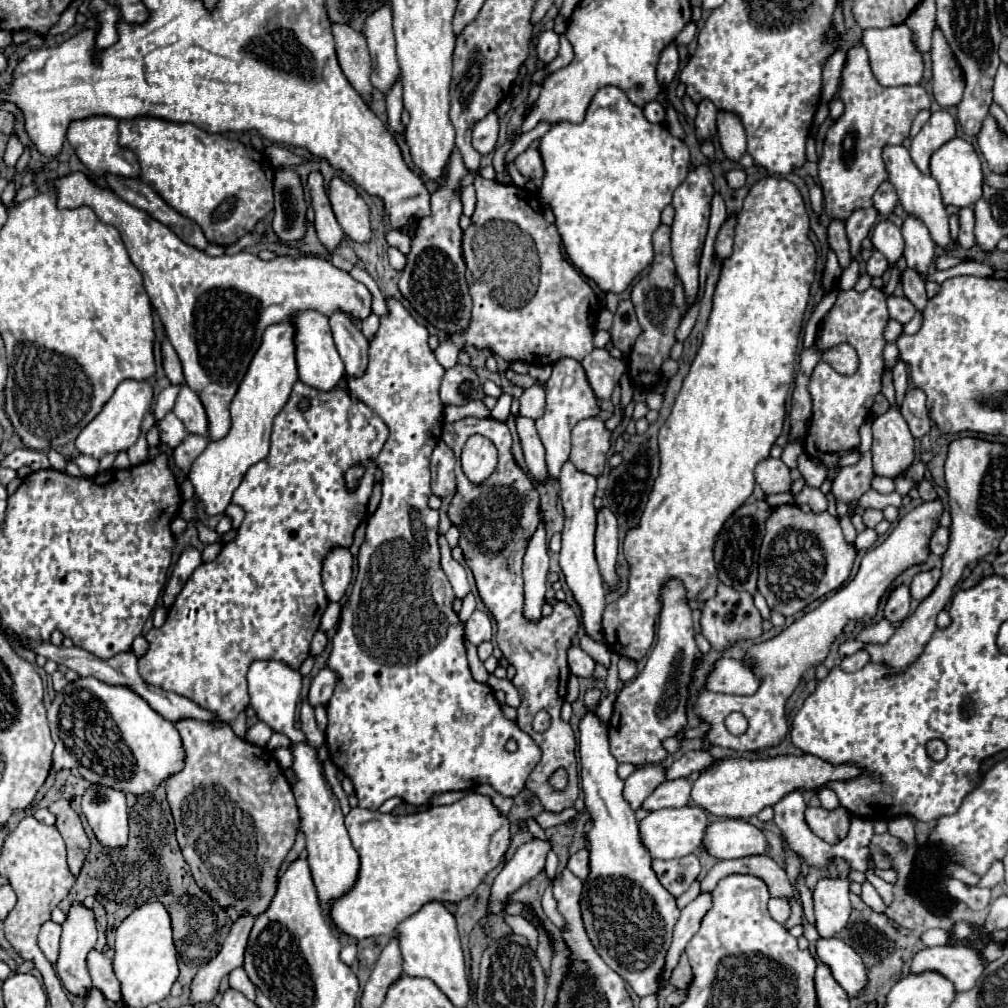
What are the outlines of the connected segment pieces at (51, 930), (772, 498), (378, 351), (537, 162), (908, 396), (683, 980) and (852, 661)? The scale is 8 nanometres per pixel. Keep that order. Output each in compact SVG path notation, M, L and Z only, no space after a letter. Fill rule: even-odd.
M47 921L39 931L39 947L51 963L55 963L59 955L59 937L61 937L61 925L53 921Z
M789 491L787 493L777 493L777 495L767 495L765 501L767 501L769 507L781 507L781 505L789 505L789 503L795 505L795 497Z
M387 299L387 307L389 307L389 315L381 317L381 327L377 331L377 337L373 341L379 341L369 355L369 371L365 371L363 377L359 379L347 379L349 383L349 393L353 397L357 397L363 403L371 403L373 411L385 421L385 425L389 427L389 439L383 445L383 451L377 457L377 463L383 471L383 499L379 509L371 515L369 523L367 523L367 533L365 533L365 541L361 545L361 553L357 555L359 561L365 563L357 563L359 565L359 573L355 579L355 587L351 589L351 597L347 601L347 607L351 611L341 611L341 621L339 621L339 629L331 641L331 653L327 659L327 667L337 675L337 685L335 685L335 693L331 697L331 701L327 703L327 715L329 715L329 727L325 733L325 741L327 741L327 749L329 749L329 757L331 761L337 765L339 771L343 771L355 787L355 795L359 799L359 807L365 809L379 809L383 801L391 799L391 797L401 797L403 801L411 803L411 805L429 805L429 801L441 793L447 791L463 791L463 789L473 789L481 783L489 783L493 785L501 795L519 795L525 787L525 779L527 775L533 771L533 767L539 763L541 759L541 747L537 747L537 743L517 727L515 721L509 721L503 711L499 701L495 699L495 693L489 685L485 683L477 683L469 671L469 663L467 663L467 655L465 655L465 643L463 643L463 623L459 619L459 615L453 611L453 589L451 583L445 575L445 571L441 571L439 565L439 547L437 547L437 525L439 525L439 513L435 509L431 509L427 505L427 499L431 495L431 475L429 475L429 457L433 447L437 445L437 441L441 439L441 429L443 429L443 403L439 399L439 385L441 385L441 377L445 373L445 369L437 363L433 351L427 345L429 333L423 325L419 325L411 313L397 301L397 299ZM507 739L517 739L519 749L515 753L507 753L505 751L505 743Z
M527 149L525 153L521 153L515 159L515 167L529 179L543 179L545 175L545 167L543 167L543 159L539 149Z
M909 389L905 393L905 399L901 403L901 413L913 433L913 437L923 437L925 433L929 433L931 429L931 417L929 417L929 411L927 411L927 405L925 405L925 393L921 389Z
M681 953L681 959L677 963L677 967L673 969L673 975L671 975L671 983L677 987L677 989L687 989L689 983L693 979L693 973L691 973L691 965L687 961L687 955Z
M861 650L852 656L843 658L840 667L844 671L854 672L858 669L863 668L869 661L869 654L865 650Z

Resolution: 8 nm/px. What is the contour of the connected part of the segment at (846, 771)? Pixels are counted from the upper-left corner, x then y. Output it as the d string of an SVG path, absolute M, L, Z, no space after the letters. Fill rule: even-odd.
M779 755L773 759L725 759L717 761L713 767L701 773L701 777L693 783L691 805L703 807L705 811L719 817L733 819L749 819L757 815L763 807L779 803L789 791L819 791L825 783L833 779L853 779L857 775L857 767L849 767L849 763L841 763L841 767L833 767L833 763L825 763L825 759L817 759L817 755Z

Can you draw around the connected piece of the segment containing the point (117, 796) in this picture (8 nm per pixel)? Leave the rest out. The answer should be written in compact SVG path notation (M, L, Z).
M91 785L81 801L83 813L99 839L99 843L107 849L121 849L127 843L127 807L125 793Z

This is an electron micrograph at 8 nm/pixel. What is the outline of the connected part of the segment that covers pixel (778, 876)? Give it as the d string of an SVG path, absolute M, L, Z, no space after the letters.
M751 855L751 857L741 857L741 859L731 859L731 861L719 861L707 877L701 881L701 891L713 891L713 887L727 875L735 873L747 873L763 879L769 887L771 897L789 897L791 903L791 913L785 923L787 929L793 925L802 924L803 909L797 905L791 883L785 875L785 871L769 857L769 855Z

